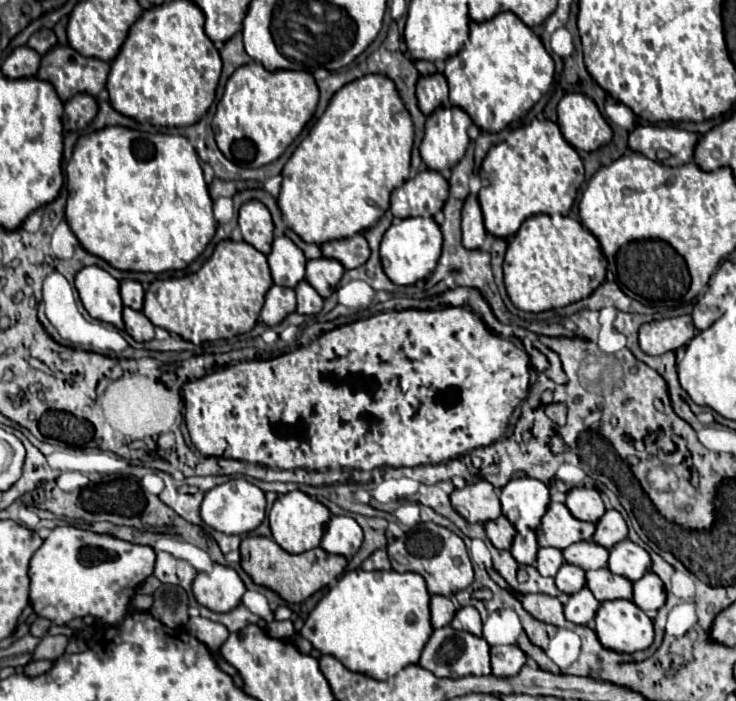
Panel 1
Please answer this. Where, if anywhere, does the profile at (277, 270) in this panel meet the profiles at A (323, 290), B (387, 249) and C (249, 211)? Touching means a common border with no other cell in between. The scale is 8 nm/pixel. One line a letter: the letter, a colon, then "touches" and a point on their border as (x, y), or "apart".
A: touches (305, 269)
B: apart
C: touches (270, 246)

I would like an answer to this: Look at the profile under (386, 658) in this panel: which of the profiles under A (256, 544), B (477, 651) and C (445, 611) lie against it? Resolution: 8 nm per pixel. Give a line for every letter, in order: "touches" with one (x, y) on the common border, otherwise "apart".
A: touches (336, 578)
B: touches (424, 646)
C: touches (430, 612)

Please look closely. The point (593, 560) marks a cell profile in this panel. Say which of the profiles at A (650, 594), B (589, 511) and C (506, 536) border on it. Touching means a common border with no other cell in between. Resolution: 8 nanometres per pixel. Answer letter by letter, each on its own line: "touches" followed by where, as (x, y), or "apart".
A: apart
B: apart
C: apart

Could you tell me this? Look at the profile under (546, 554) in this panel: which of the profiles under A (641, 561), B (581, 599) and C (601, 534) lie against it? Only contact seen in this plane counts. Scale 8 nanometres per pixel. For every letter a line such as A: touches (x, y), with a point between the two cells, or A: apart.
A: apart
B: apart
C: apart

